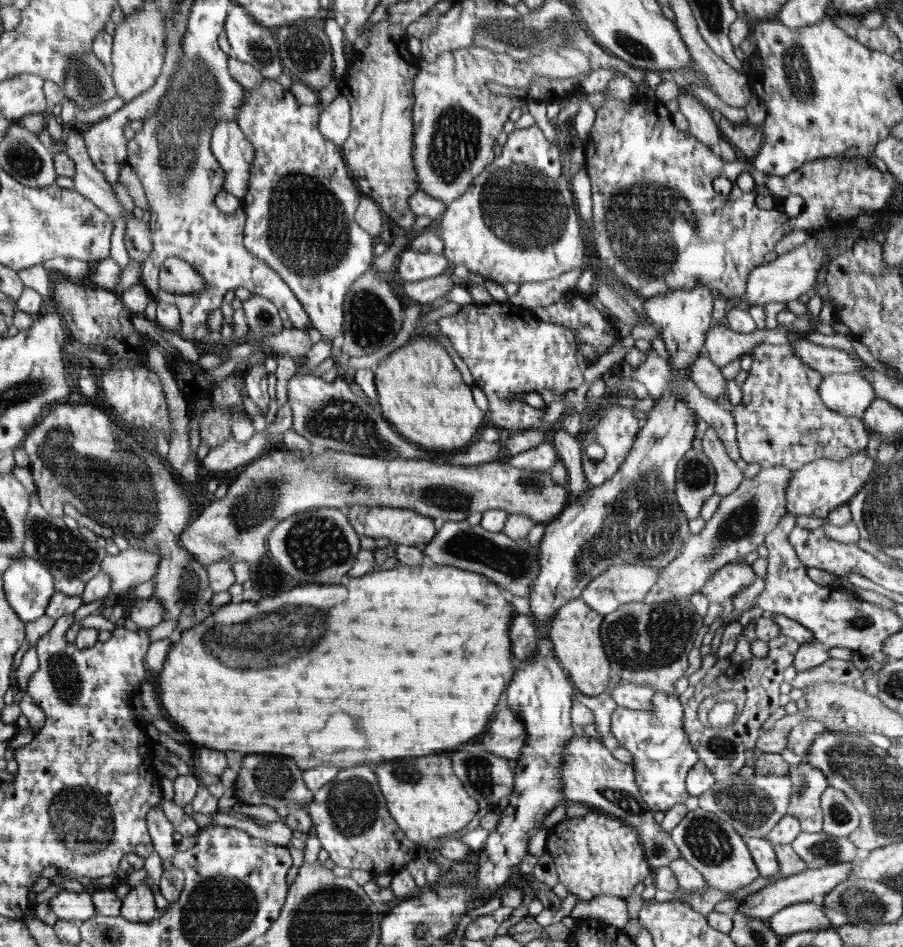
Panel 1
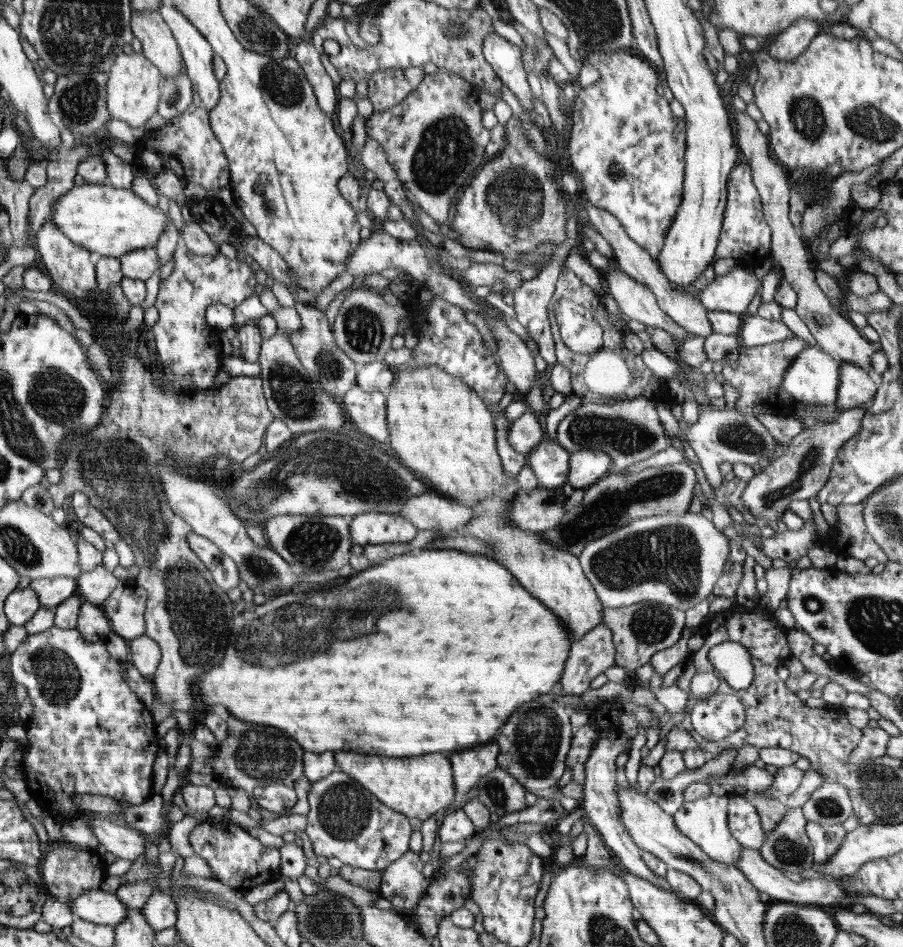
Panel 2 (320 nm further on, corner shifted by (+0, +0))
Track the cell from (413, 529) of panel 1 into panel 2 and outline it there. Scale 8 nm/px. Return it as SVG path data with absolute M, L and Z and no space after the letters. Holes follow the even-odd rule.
M370 512L351 518L350 537L354 545L382 545L412 541L418 530L399 514L388 515Z

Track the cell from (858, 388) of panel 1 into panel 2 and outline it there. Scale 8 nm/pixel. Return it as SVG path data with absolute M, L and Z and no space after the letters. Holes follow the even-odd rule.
M818 346L806 347L794 357L792 364L786 369L781 387L798 403L804 402L812 405L836 403L840 384L839 368L840 361L834 360L828 352Z

